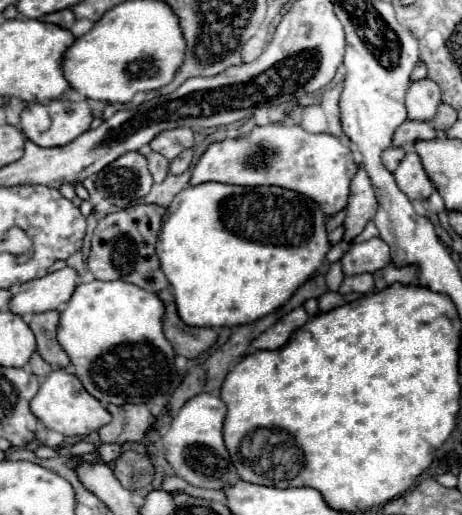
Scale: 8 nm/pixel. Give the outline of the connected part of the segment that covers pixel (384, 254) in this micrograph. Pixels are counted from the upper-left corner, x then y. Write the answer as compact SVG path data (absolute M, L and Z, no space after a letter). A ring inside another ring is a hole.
M380 237L364 243L354 243L340 259L340 263L346 277L358 273L374 273L390 263L390 247Z

